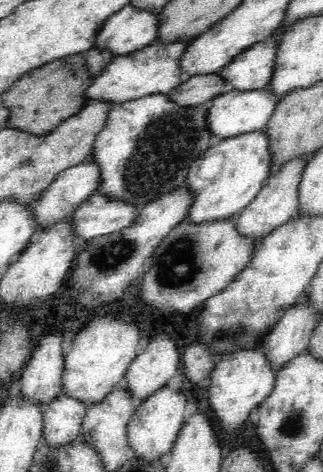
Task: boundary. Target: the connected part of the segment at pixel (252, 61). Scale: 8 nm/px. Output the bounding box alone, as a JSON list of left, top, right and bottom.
[219,36,278,90]

